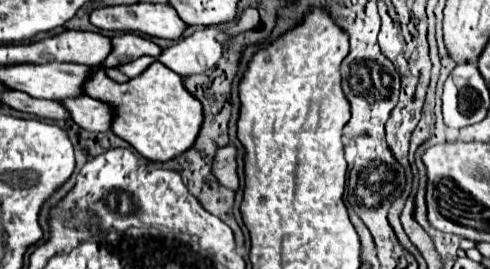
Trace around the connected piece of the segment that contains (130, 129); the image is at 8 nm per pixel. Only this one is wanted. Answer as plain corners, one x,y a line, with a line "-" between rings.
153,62
139,78
127,80
125,84
113,82
107,74
95,74
91,86
87,86
87,96
107,100
107,104
115,108
111,130
151,162
167,162
187,152
203,126
203,104
187,92
183,80
161,62

